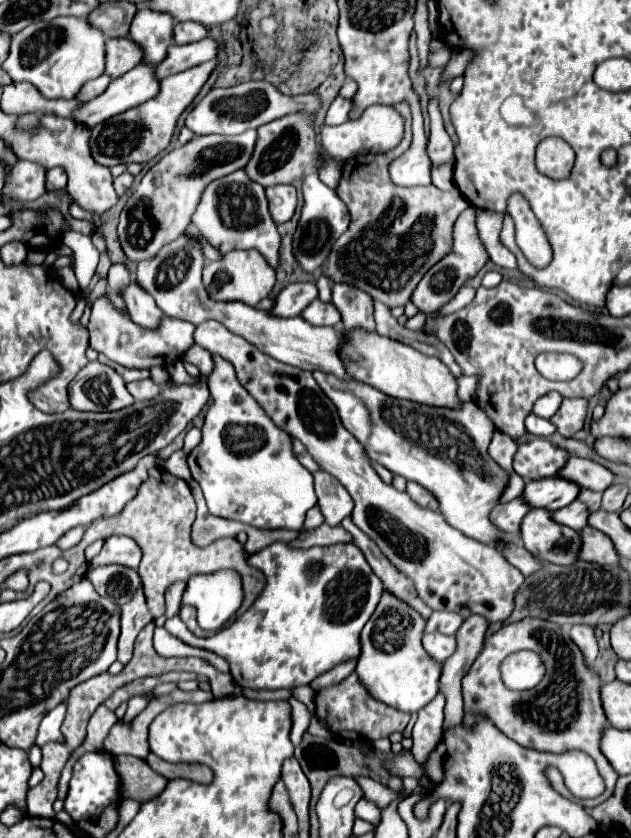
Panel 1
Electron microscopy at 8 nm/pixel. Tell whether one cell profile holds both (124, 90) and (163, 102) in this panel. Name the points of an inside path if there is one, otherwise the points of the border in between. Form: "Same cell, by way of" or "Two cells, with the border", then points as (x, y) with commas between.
Two cells, with the border (90, 129), (113, 116), (117, 116), (117, 114), (122, 114), (154, 98), (159, 93), (160, 81)

